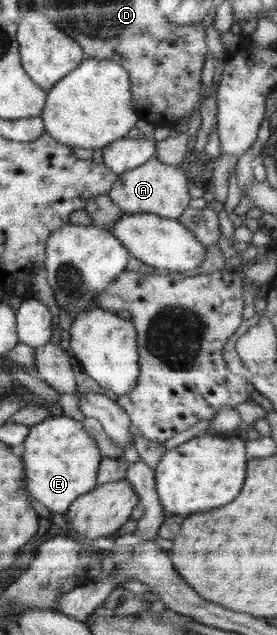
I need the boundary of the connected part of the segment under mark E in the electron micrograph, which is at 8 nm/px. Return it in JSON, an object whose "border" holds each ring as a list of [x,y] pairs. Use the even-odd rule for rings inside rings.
{"border":[[[50,416],[33,425],[22,444],[28,473],[28,491],[50,511],[66,513],[76,497],[92,491],[97,486],[100,450],[96,440],[84,429],[83,423],[73,416]]]}

